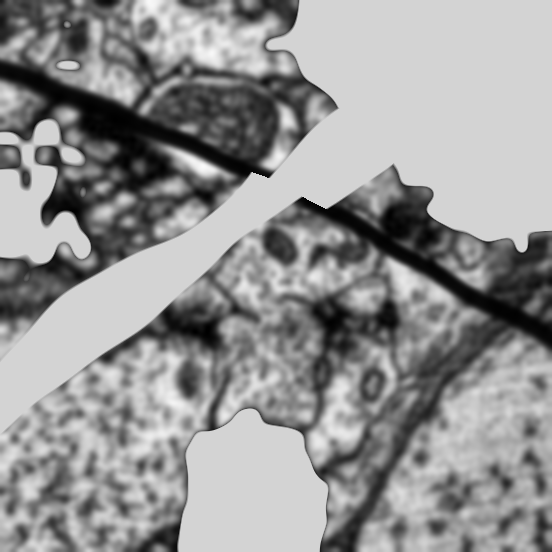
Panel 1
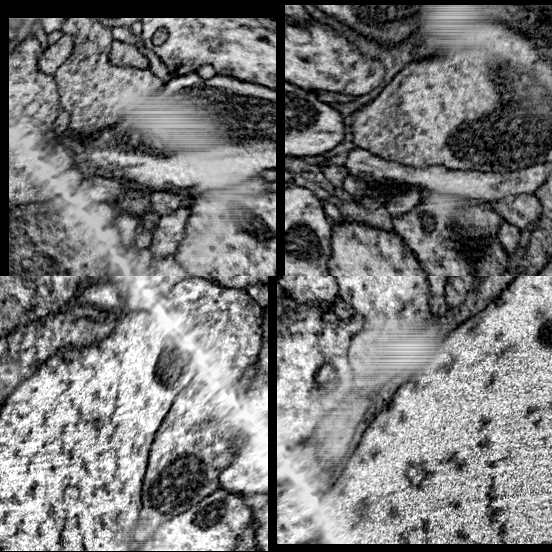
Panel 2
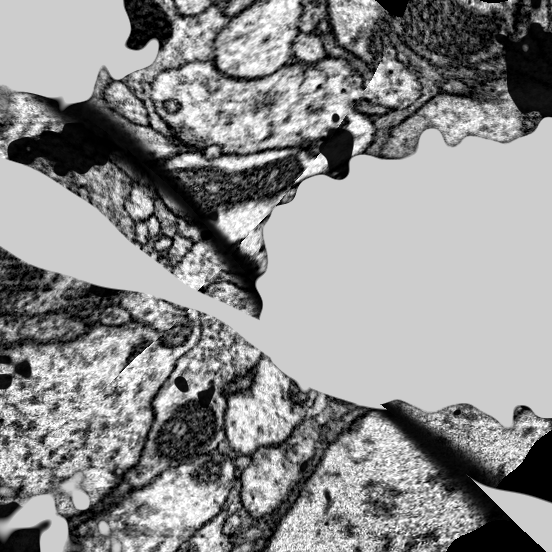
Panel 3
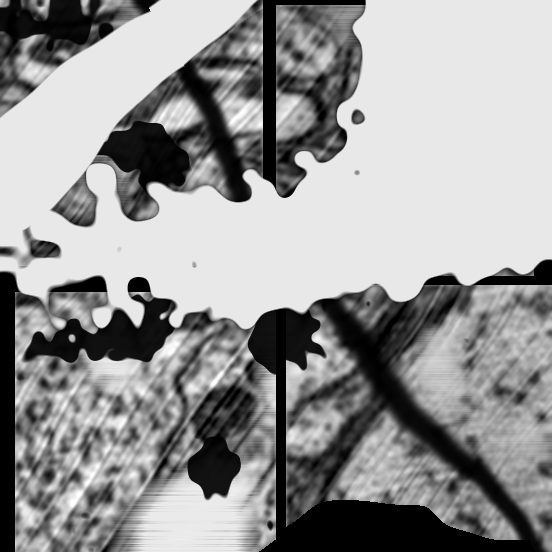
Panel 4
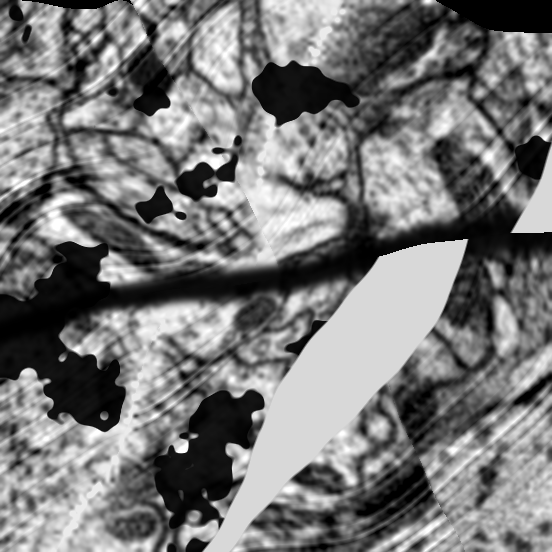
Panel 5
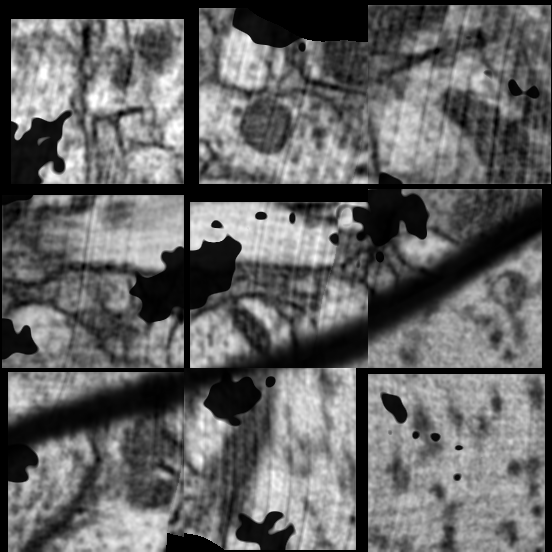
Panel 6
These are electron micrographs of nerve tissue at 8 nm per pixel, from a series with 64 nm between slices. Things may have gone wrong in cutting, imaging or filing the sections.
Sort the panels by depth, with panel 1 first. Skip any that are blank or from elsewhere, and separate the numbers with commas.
1, 2, 3, 4, 5, 6

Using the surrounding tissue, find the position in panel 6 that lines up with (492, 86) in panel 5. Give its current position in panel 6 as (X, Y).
(501, 50)

